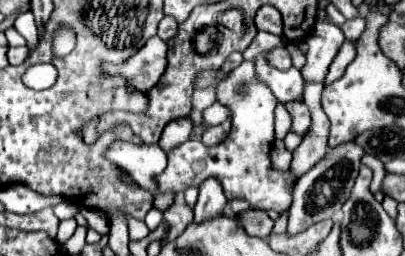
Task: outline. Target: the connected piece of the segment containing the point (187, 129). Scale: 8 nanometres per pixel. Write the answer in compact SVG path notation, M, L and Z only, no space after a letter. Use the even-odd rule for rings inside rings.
M188 116L186 118L180 118L180 120L172 120L172 122L166 124L166 128L164 128L162 138L160 138L158 144L168 152L174 146L178 146L184 140L188 140L190 132L192 132L192 120Z

